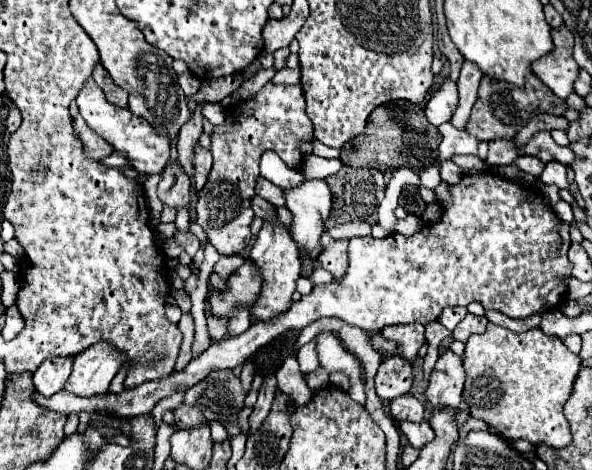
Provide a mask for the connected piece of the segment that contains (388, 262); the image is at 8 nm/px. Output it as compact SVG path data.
M465 173L457 185L449 185L451 193L451 205L443 209L443 215L437 223L429 223L421 227L411 237L403 235L389 235L385 239L373 239L373 237L355 237L349 239L349 269L347 273L337 281L331 281L327 285L315 285L313 291L301 301L293 303L291 309L283 315L279 315L273 321L255 321L245 333L237 337L229 337L223 343L213 343L203 355L193 359L185 371L171 373L165 379L157 379L151 383L143 383L135 389L125 389L117 395L93 395L93 397L77 397L69 391L59 391L51 397L41 397L39 393L33 395L35 403L47 411L57 411L61 415L71 413L99 413L99 415L117 415L123 419L133 419L137 415L147 415L163 397L171 395L175 389L187 389L195 383L203 381L211 371L219 369L233 369L241 365L249 355L253 355L259 347L281 335L289 329L303 329L309 323L321 319L321 317L339 317L347 321L349 325L357 325L367 333L379 333L387 325L399 325L399 323L431 323L439 319L441 311L447 305L461 305L467 307L471 301L481 303L485 309L501 311L507 317L529 317L535 313L543 313L549 309L555 309L561 303L561 297L565 297L567 285L565 279L571 277L571 261L567 259L567 251L571 245L569 239L569 225L561 221L553 209L545 203L543 195L531 187L519 185L515 181L509 181L505 177L499 177L495 173Z

